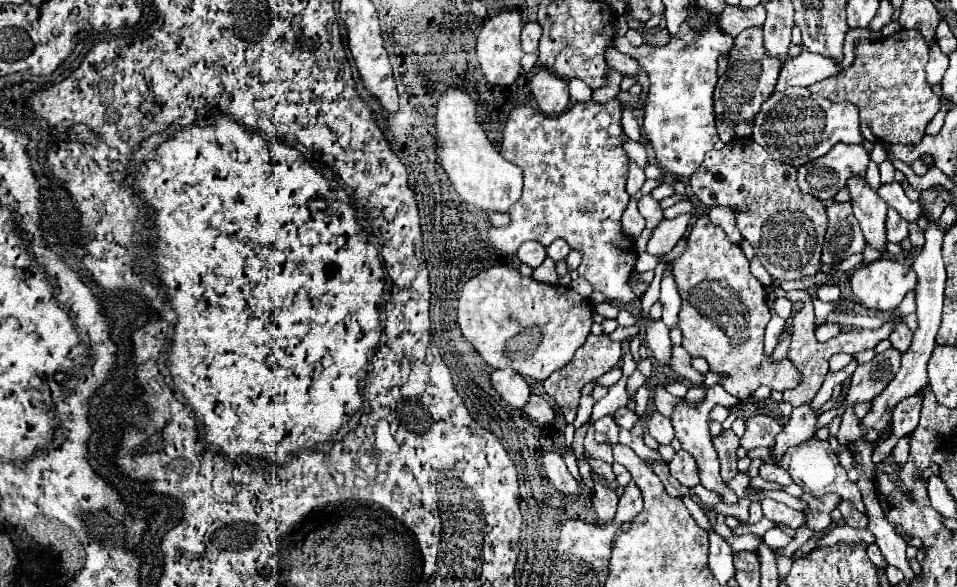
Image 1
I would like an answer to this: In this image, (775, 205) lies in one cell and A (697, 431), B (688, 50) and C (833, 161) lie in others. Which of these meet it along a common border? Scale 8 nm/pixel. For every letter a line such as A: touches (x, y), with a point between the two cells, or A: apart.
A: apart
B: touches (700, 164)
C: touches (806, 192)

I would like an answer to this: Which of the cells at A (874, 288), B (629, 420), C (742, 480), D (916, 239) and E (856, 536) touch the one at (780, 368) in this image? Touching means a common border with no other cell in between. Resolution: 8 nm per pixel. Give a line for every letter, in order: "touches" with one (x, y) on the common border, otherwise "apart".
A: apart
B: apart
C: apart
D: apart
E: apart

